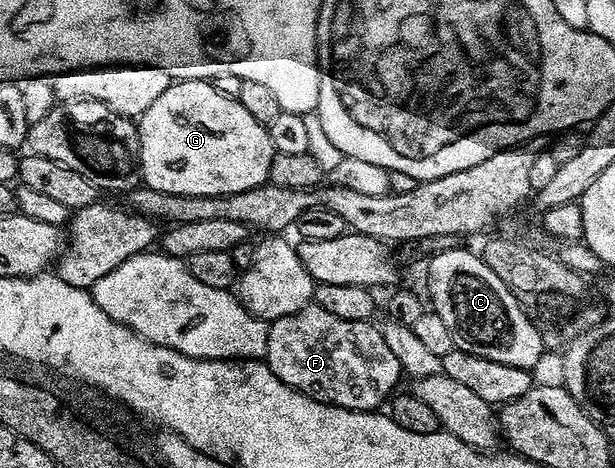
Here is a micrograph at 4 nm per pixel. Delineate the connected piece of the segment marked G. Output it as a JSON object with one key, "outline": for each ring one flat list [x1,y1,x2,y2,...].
{"outline":[[177,80,169,86,166,94,159,98,138,117,140,130,140,175,143,183,154,190,162,190,166,194,190,194,191,196,229,196,231,192,254,190,258,186,269,183,270,162,274,155,270,134,265,124,258,122,246,111,246,106,237,102,235,96,227,96,219,92,215,86,206,80]]}

